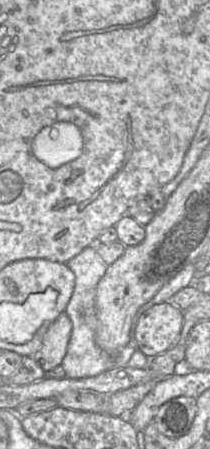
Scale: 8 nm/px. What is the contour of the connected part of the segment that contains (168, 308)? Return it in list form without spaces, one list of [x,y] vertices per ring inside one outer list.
[[[170,298],[154,305],[137,319],[133,339],[136,348],[154,358],[173,347],[183,326],[183,311]]]

